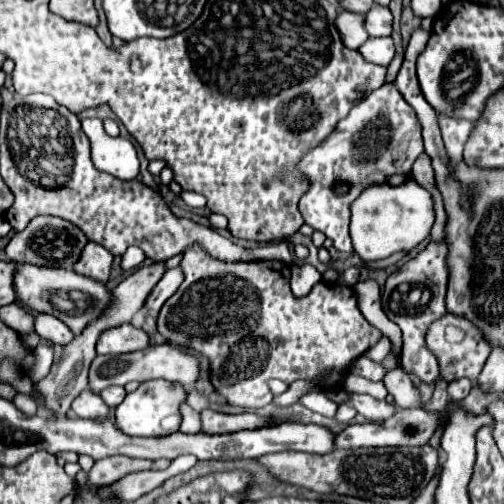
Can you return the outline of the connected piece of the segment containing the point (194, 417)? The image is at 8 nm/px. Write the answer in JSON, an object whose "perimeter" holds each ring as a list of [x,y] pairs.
{"perimeter":[[[183,402],[183,406],[181,406],[181,416],[183,416],[183,422],[181,422],[181,428],[179,428],[181,432],[195,434],[195,432],[201,430],[201,418],[187,402]]]}

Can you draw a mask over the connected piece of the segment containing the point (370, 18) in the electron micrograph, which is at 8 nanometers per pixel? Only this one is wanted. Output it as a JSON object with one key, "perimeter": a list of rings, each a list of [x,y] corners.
{"perimeter":[[[373,6],[365,14],[365,28],[369,36],[391,36],[393,14],[385,6]]]}

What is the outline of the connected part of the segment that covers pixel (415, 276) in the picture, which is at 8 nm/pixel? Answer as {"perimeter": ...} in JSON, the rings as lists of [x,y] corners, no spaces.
{"perimeter":[[[443,236],[441,242],[429,242],[425,250],[421,250],[415,258],[411,258],[407,264],[403,264],[399,270],[395,270],[383,288],[381,302],[383,310],[393,320],[403,334],[403,346],[401,346],[401,366],[407,372],[413,372],[423,382],[435,382],[439,378],[439,362],[431,350],[427,350],[425,334],[429,326],[443,318],[447,314],[445,310],[445,290],[449,280],[449,266],[447,266],[447,254],[449,246]]]}

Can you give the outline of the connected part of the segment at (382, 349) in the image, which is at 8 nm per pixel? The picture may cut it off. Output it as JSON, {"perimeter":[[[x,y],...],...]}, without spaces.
{"perimeter":[[[383,336],[371,350],[369,350],[369,354],[367,356],[371,356],[371,358],[375,358],[375,360],[383,360],[387,354],[391,352],[391,342],[389,342],[389,338],[387,336]]]}

